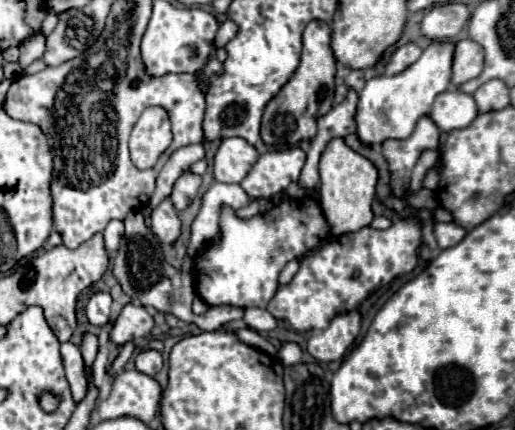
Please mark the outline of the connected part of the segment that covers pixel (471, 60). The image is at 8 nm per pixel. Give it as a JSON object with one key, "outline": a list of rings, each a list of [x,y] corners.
{"outline":[[[462,39],[456,43],[454,61],[452,61],[452,85],[460,87],[462,83],[480,75],[484,63],[482,47],[476,41]]]}

